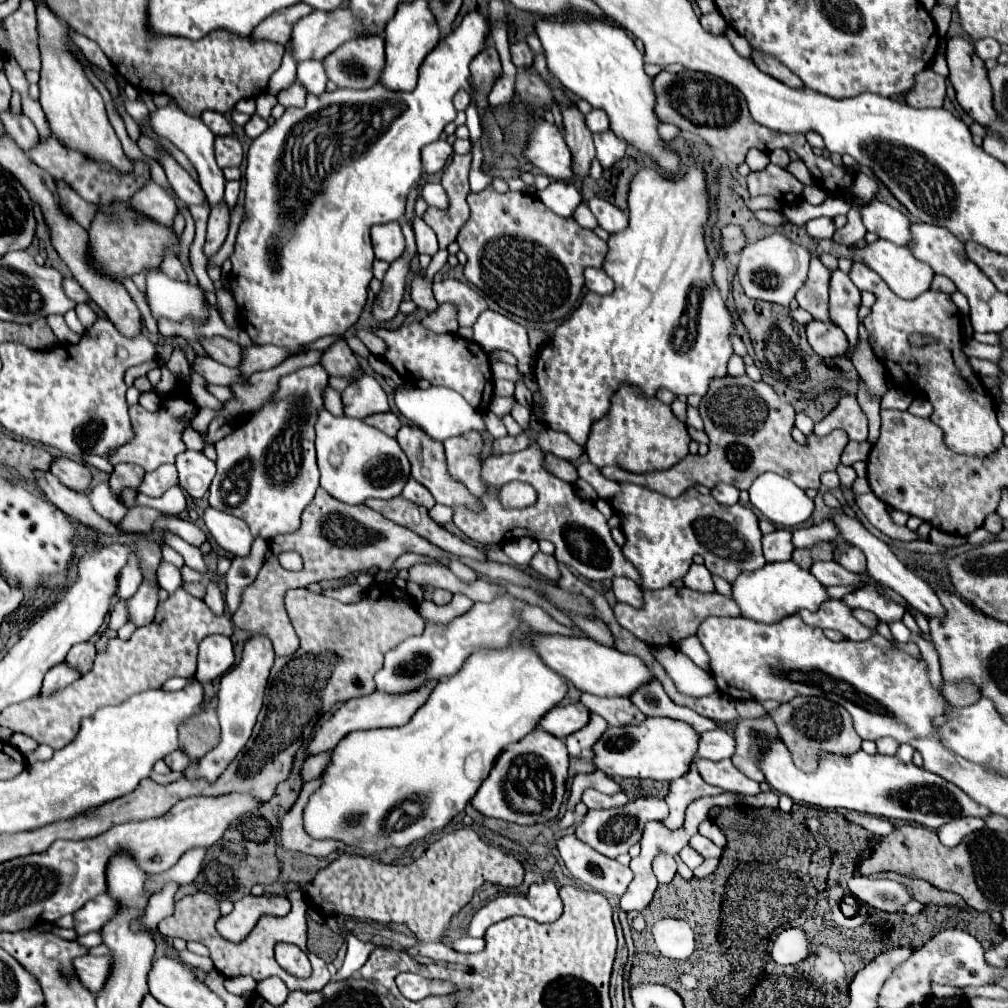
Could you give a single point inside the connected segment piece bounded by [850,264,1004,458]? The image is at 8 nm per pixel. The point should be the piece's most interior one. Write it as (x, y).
(964, 409)

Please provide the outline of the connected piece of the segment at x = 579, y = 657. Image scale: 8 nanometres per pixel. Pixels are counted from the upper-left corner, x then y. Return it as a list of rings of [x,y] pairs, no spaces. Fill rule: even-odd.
[[[532,636],[532,642],[536,650],[540,652],[540,658],[554,668],[560,676],[564,676],[568,682],[572,682],[580,692],[588,692],[602,698],[614,698],[624,696],[630,698],[640,686],[652,682],[656,676],[652,670],[634,654],[622,654],[616,648],[604,646],[592,638],[574,638],[574,636]]]

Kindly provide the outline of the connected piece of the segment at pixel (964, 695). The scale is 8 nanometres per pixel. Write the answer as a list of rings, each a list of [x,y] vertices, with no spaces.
[[[944,684],[944,696],[956,706],[970,706],[980,698],[972,684]]]

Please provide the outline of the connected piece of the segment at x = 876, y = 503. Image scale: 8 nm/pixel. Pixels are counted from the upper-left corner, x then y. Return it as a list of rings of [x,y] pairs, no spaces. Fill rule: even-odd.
[[[862,494],[856,498],[856,506],[862,510],[862,514],[866,516],[866,520],[878,528],[880,532],[888,534],[890,538],[896,538],[896,540],[906,540],[906,542],[912,542],[912,540],[920,540],[920,534],[906,528],[906,526],[898,526],[886,512],[886,506],[872,494]]]

